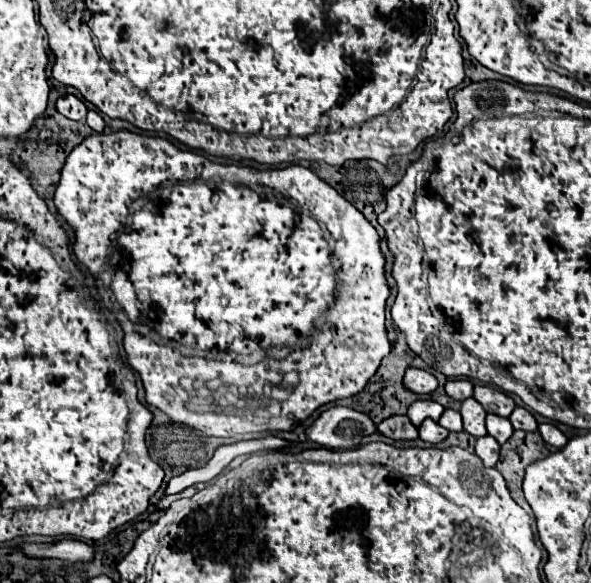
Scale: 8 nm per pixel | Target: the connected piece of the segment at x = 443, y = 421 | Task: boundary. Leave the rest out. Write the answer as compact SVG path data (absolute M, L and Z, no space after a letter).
M445 409L441 419L437 421L441 427L445 427L447 431L461 431L463 425L461 425L461 419L459 419L459 413L453 411L453 409Z

